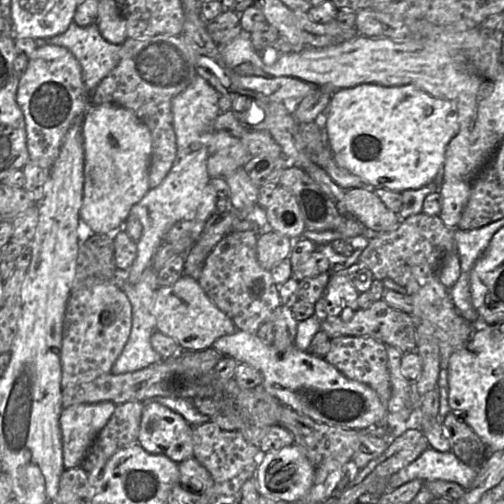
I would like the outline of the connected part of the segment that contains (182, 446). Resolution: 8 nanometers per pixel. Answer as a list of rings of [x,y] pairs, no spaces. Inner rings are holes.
[[[158,402],[143,403],[137,443],[146,452],[164,455],[176,463],[193,458],[193,426]]]

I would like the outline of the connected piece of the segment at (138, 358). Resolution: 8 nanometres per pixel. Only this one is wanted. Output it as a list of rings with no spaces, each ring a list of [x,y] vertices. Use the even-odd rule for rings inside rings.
[[[143,232],[137,242],[137,255],[131,267],[125,272],[120,272],[115,278],[121,289],[127,295],[132,306],[132,327],[127,343],[120,356],[115,361],[111,372],[113,374],[124,374],[144,369],[162,360],[162,356],[157,353],[151,345],[151,336],[156,331],[156,318],[153,314],[154,299],[159,288],[156,273],[151,270],[151,265],[144,262],[146,251],[146,232]]]

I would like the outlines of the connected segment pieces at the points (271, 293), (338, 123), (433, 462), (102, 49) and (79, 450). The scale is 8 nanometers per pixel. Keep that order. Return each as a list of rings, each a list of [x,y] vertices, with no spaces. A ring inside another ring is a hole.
[[[231,231],[215,245],[206,257],[196,278],[207,296],[223,311],[236,325],[237,329],[257,334],[259,327],[271,321],[273,312],[282,304],[277,285],[271,271],[263,268],[257,259],[257,241],[259,234],[256,231]]]
[[[363,83],[339,89],[331,95],[324,130],[327,144],[341,166],[359,176],[366,184],[401,193],[433,182],[443,167],[448,143],[459,131],[459,122],[456,109],[449,100],[431,96],[414,85]]]
[[[429,447],[413,462],[387,478],[388,491],[413,479],[450,481],[468,489],[478,468],[464,463],[451,451],[440,452]]]
[[[72,22],[69,28],[62,34],[50,38],[37,38],[34,40],[38,46],[53,44],[65,47],[72,52],[82,68],[84,84],[89,91],[89,104],[91,92],[97,87],[101,80],[117,66],[120,60],[121,45],[106,41],[100,34],[97,23],[80,27]]]
[[[103,401],[62,410],[59,425],[65,469],[81,467],[92,443],[112,416],[116,404]]]

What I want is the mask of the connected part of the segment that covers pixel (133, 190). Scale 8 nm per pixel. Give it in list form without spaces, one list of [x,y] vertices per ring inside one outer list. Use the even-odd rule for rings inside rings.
[[[90,104],[82,120],[84,187],[80,218],[95,233],[106,234],[125,224],[133,205],[149,191],[152,136],[130,109],[117,104]]]

